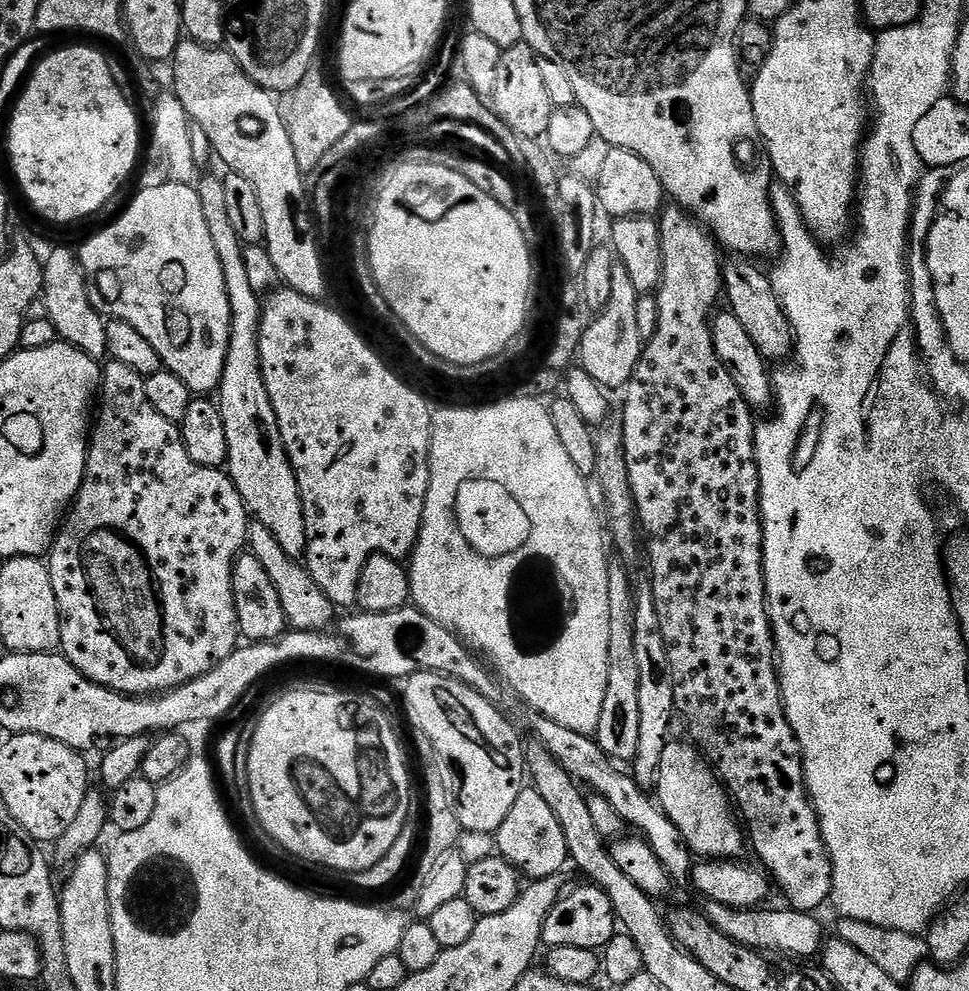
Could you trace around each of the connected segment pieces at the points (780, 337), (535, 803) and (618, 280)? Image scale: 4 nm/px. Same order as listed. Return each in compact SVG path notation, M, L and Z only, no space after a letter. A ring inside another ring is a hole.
M728 258L722 264L722 292L728 296L727 307L742 322L742 327L750 333L750 339L754 346L764 355L769 362L784 362L793 355L794 333L788 316L784 313L776 291L772 288L772 282L767 271L764 272L756 263L748 258Z
M531 786L521 787L510 814L506 814L506 822L502 822L494 835L497 853L510 861L521 877L529 881L564 872L564 863L569 863L566 834L562 834L562 825L558 823L554 810L550 810L549 804L542 799L542 794L538 794Z
M619 262L614 266L614 278L610 290L610 300L601 312L595 313L587 321L584 337L580 343L578 364L594 378L604 389L623 389L634 374L634 366L638 366L642 341L638 334L638 302L641 293L634 290L634 282L626 266Z

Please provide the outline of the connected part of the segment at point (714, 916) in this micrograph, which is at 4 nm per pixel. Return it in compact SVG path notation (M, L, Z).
M708 900L706 906L708 906L706 915L709 922L718 930L722 930L726 938L747 948L755 948L757 952L765 954L781 952L784 956L815 957L823 949L826 933L813 913L796 912L787 906L781 908L757 906L751 910L741 910L726 906L717 900Z

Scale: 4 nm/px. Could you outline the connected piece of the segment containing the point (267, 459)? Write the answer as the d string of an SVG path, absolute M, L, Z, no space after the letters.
M201 175L195 189L202 202L202 215L206 218L210 238L214 241L214 251L218 254L218 263L222 265L222 274L226 278L226 294L230 298L230 342L218 389L222 423L226 426L226 471L232 477L238 494L242 494L251 519L266 526L266 530L274 534L274 542L278 542L278 546L282 546L282 550L286 550L292 560L303 561L306 554L306 522L302 498L292 463L288 461L284 449L282 434L278 430L278 418L262 378L258 350L262 297L254 294L254 289L250 287L244 257L246 245L238 238L234 225L230 223L223 179L219 175Z

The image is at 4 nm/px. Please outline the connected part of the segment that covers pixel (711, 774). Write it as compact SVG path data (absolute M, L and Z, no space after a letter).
M673 739L666 750L662 750L662 766L658 770L654 796L670 822L682 830L682 838L697 857L736 858L746 848L741 821L730 803L724 785L712 765L691 743L683 744L682 741Z

